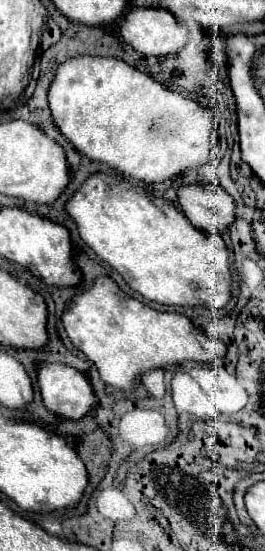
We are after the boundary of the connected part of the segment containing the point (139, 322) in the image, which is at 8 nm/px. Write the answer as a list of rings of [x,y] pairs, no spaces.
[[[102,276],[94,288],[72,298],[64,308],[62,324],[72,344],[90,360],[100,372],[100,378],[118,390],[134,390],[136,380],[154,368],[182,362],[216,362],[226,356],[226,344],[196,330],[192,322],[178,312],[160,312],[136,298],[130,298],[112,282]]]

